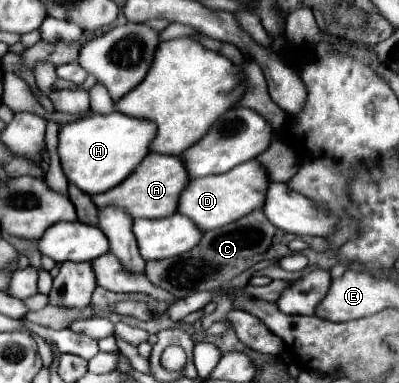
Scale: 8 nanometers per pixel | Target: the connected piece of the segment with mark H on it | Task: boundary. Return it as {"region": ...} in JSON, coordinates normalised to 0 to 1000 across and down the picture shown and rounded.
{"region":[[[296,290],[246,305],[221,300],[211,311],[165,321],[150,332],[145,347],[145,405],[155,446],[170,467],[170,478],[190,483],[201,499],[221,509],[261,504],[276,488],[296,483],[331,452],[356,410],[371,399],[371,379],[391,352],[391,326],[376,316],[336,311],[321,300],[306,300]]]}

